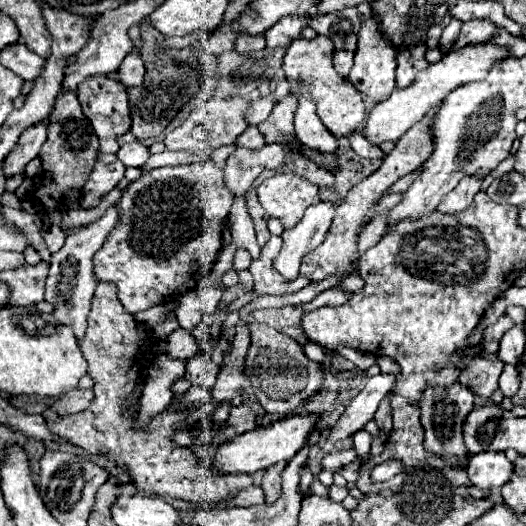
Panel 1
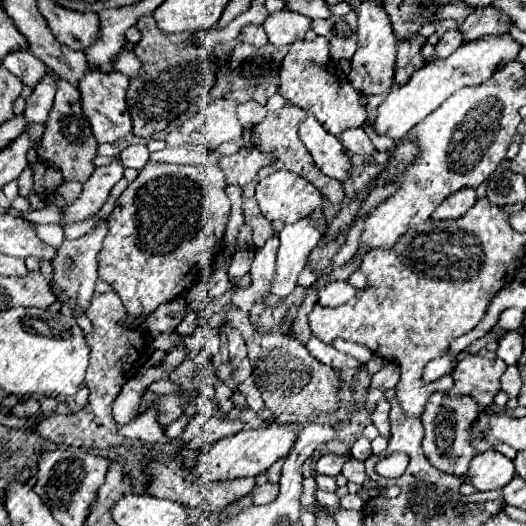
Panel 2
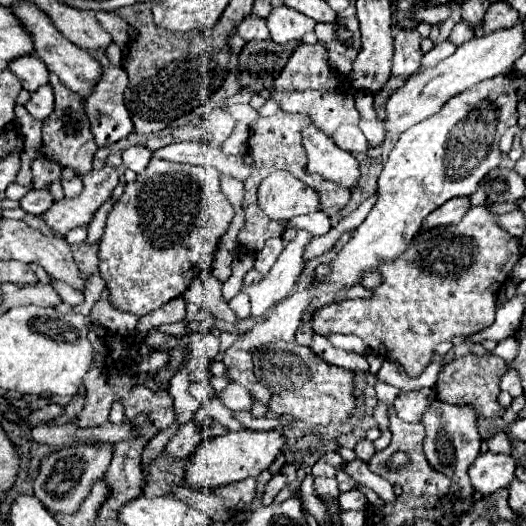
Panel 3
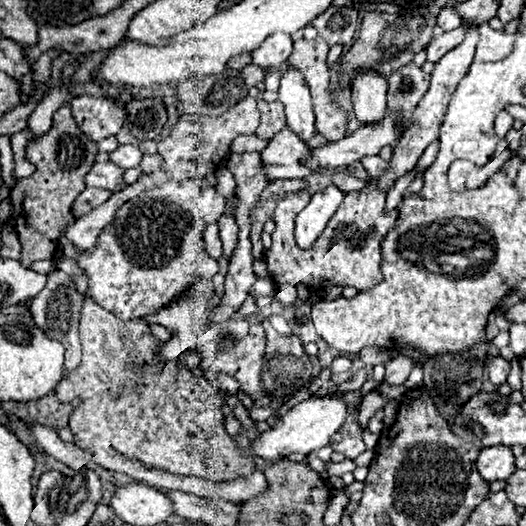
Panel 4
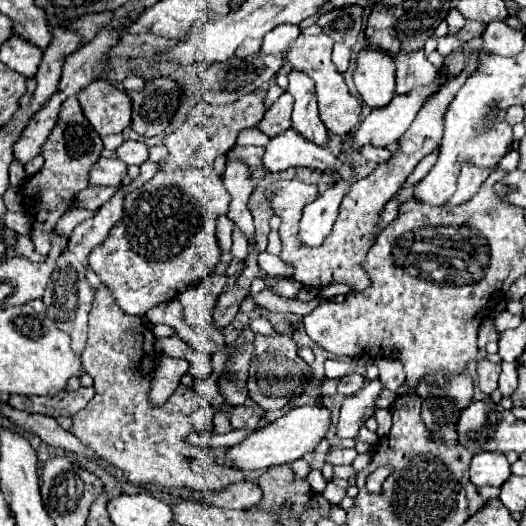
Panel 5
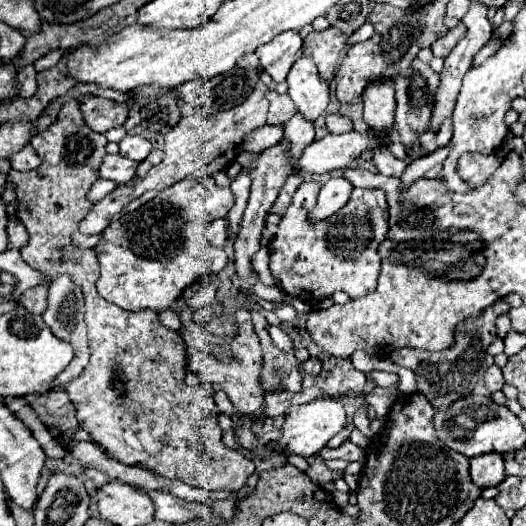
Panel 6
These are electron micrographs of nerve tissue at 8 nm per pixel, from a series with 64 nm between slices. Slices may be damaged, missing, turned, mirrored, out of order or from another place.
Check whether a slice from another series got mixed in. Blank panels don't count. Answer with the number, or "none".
none

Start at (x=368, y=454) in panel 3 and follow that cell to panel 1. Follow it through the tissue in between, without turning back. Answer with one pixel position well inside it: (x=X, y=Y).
(x=363, y=441)

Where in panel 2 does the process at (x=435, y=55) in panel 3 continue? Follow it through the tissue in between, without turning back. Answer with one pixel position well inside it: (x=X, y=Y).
(x=449, y=43)

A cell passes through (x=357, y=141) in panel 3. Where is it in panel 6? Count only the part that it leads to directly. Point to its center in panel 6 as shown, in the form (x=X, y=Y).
(x=388, y=165)

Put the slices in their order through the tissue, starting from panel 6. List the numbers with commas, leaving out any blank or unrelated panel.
6, 4, 5, 1, 2, 3

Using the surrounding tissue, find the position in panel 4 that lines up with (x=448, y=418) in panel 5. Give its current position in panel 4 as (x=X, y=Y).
(x=456, y=412)

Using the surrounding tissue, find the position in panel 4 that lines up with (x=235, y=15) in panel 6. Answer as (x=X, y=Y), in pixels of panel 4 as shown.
(x=227, y=21)

